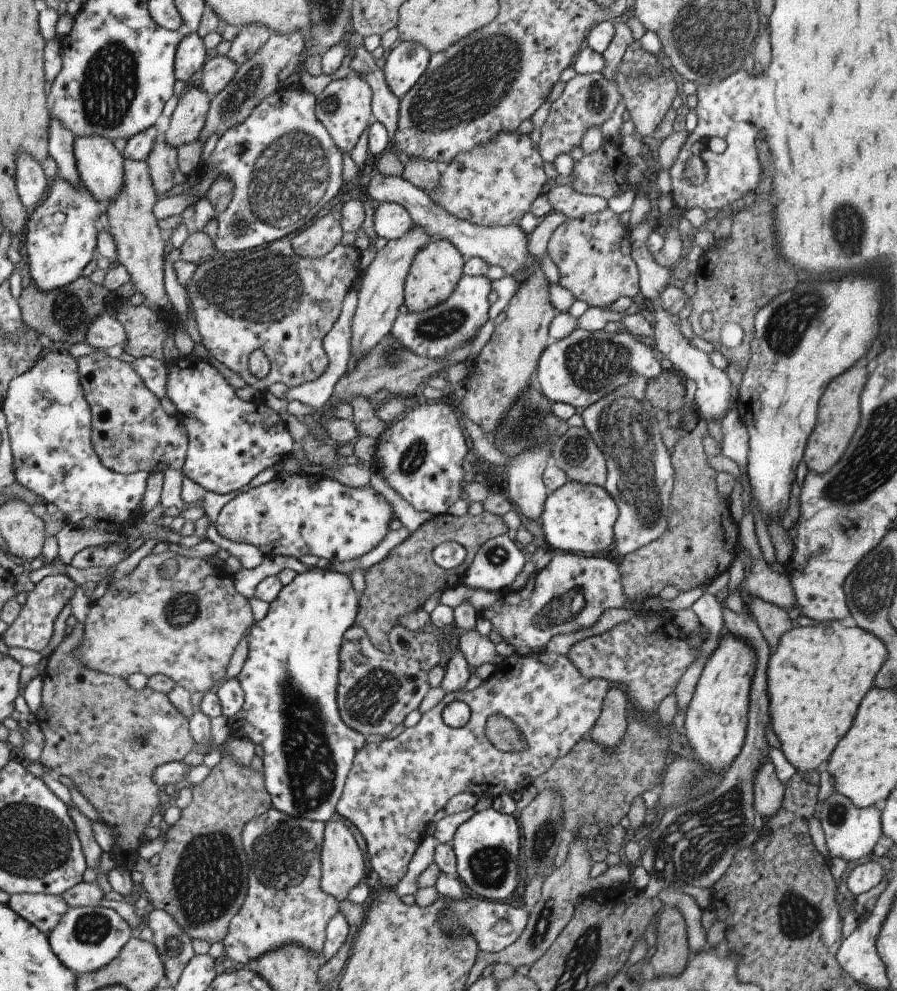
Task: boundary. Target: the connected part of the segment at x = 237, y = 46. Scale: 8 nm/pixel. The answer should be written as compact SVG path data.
M249 24L240 28L239 33L230 42L226 57L237 66L247 62L251 54L255 54L270 35L270 30L259 24Z

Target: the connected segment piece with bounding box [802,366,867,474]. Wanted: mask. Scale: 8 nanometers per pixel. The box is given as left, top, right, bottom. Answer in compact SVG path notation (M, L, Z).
M853 366L847 372L833 378L833 382L829 382L829 386L825 388L825 392L818 402L815 426L807 437L802 454L803 464L807 467L808 472L815 472L815 474L827 472L841 458L841 454L847 448L847 443L859 422L857 400L859 400L863 382L865 382L865 374L867 374L865 368Z

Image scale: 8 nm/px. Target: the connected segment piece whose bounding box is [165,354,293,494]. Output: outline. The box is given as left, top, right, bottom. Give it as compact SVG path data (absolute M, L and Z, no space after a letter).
M194 354L181 356L167 364L167 380L165 380L165 396L173 402L176 417L185 426L188 444L181 474L199 484L207 492L229 494L245 488L251 478L275 464L288 458L293 439L289 434L279 414L265 405L261 397L251 401L241 401L235 395L235 389L230 386L218 370L206 360Z

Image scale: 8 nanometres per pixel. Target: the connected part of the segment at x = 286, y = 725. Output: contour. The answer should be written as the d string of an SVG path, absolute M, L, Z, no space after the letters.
M309 566L282 586L277 598L268 604L266 615L251 624L247 633L247 658L236 676L243 690L243 704L230 717L228 726L235 736L261 747L265 792L272 807L287 816L328 821L335 812L353 757L367 744L363 734L341 722L336 706L341 637L353 625L359 599L349 575Z

